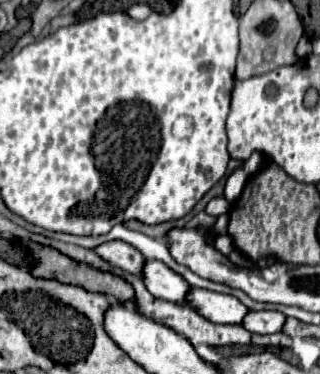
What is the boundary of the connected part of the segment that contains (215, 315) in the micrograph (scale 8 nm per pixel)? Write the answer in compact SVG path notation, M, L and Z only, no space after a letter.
M191 288L191 294L187 294L187 306L215 324L241 324L247 314L247 306L243 306L235 296L205 288Z

